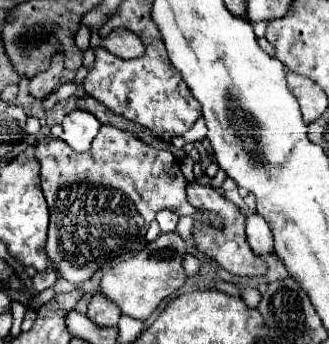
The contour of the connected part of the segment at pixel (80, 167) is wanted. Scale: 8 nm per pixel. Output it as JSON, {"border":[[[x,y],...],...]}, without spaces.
{"border":[[[101,126],[87,152],[75,152],[59,138],[39,138],[39,142],[35,144],[35,158],[41,164],[41,188],[51,212],[47,254],[55,262],[55,268],[61,272],[61,276],[73,284],[89,280],[93,272],[107,264],[111,258],[141,250],[147,228],[155,220],[155,214],[159,210],[171,210],[179,216],[185,214],[207,226],[223,224],[223,218],[219,214],[211,214],[189,204],[185,196],[187,180],[179,168],[177,158],[169,150],[157,150],[115,126]]]}

